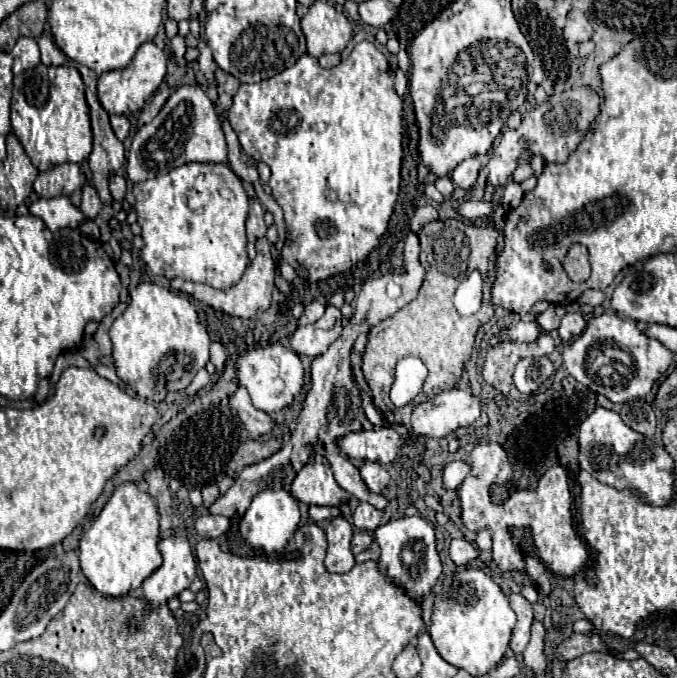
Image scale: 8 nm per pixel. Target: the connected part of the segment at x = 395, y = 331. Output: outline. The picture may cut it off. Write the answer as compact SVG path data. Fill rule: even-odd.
M420 240L420 262L426 266L426 278L424 278L424 284L418 292L418 296L406 304L402 310L398 310L394 316L382 320L380 324L372 326L370 332L368 332L368 344L366 344L366 354L362 358L362 372L364 372L364 378L372 390L372 400L374 400L374 406L382 410L382 414L388 418L387 422L393 424L396 422L396 408L390 398L388 398L388 390L392 386L392 376L394 376L394 366L396 366L396 360L404 358L404 356L418 356L422 358L422 362L426 364L428 368L428 378L424 382L424 388L422 392L416 396L416 404L420 402L428 402L432 400L436 394L444 392L444 390L450 390L458 384L460 376L462 376L462 370L464 370L464 364L470 360L472 356L472 348L474 348L474 338L476 338L476 332L478 328L490 318L492 314L492 303L491 303L491 290L492 282L490 282L490 288L488 293L484 293L484 281L482 278L482 304L480 304L480 310L476 314L472 314L470 318L468 316L462 316L454 310L454 304L452 304L452 296L454 296L454 290L458 288L460 284L460 278L454 278L454 276L444 276L448 272L442 272L438 268L438 264L434 262L434 254L432 254L432 248L428 248L428 244L424 244L424 240Z

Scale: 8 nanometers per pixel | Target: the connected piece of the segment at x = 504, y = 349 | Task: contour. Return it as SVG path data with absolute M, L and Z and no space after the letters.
M542 334L542 338L530 344L502 340L494 348L490 348L486 354L486 364L482 372L484 380L500 392L498 400L502 402L508 396L508 390L512 386L512 372L514 372L516 362L522 356L533 356L534 358L548 356L554 349L554 340L550 334Z

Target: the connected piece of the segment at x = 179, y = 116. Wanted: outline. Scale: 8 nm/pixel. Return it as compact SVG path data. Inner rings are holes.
M184 84L176 88L166 100L160 114L136 132L128 152L126 172L128 178L138 184L148 178L168 174L172 168L178 168L188 162L228 162L226 140L214 104L198 84Z

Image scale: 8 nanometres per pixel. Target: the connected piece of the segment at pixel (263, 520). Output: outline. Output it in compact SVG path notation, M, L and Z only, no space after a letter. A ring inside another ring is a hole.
M264 490L252 498L248 510L240 518L240 536L246 540L250 548L274 554L286 548L288 540L296 534L298 524L300 524L300 510L296 500L286 490Z

